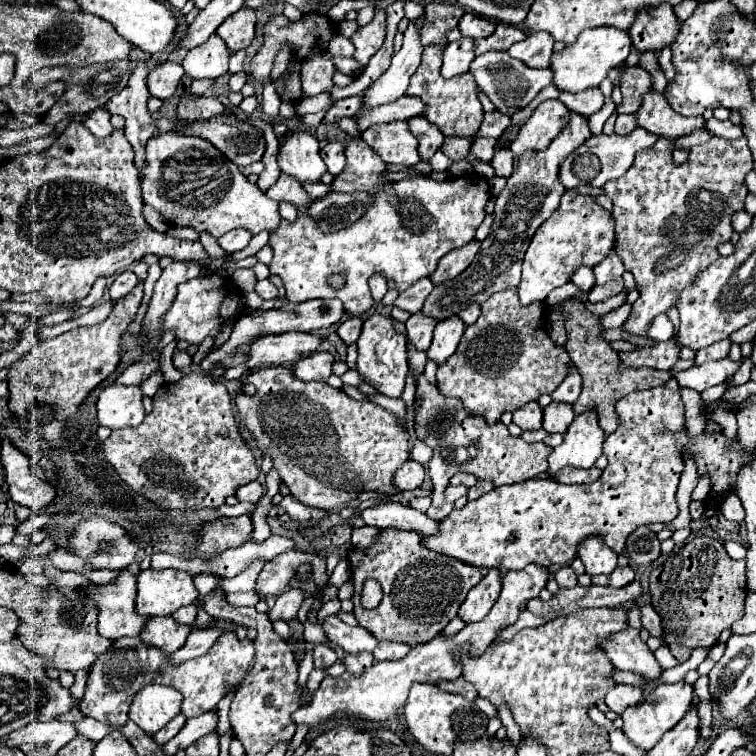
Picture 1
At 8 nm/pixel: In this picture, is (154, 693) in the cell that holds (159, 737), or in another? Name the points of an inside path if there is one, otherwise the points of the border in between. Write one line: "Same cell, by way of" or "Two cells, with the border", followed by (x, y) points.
Two cells, with the border (152, 735), (155, 732), (161, 730), (161, 728), (163, 728), (163, 726), (166, 726), (171, 720), (174, 720), (175, 716), (178, 716), (182, 713)

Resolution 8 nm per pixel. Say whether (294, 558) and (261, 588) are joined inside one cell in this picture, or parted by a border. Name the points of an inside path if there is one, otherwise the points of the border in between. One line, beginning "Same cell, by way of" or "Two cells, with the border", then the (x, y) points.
Same cell, by way of (281, 574)

